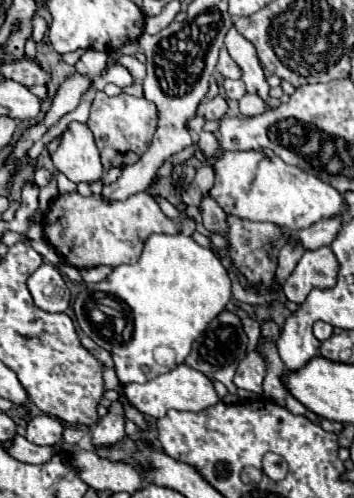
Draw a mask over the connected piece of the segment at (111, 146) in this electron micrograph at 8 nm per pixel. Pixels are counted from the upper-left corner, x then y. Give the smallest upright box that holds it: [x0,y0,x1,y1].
[87,92,157,170]

